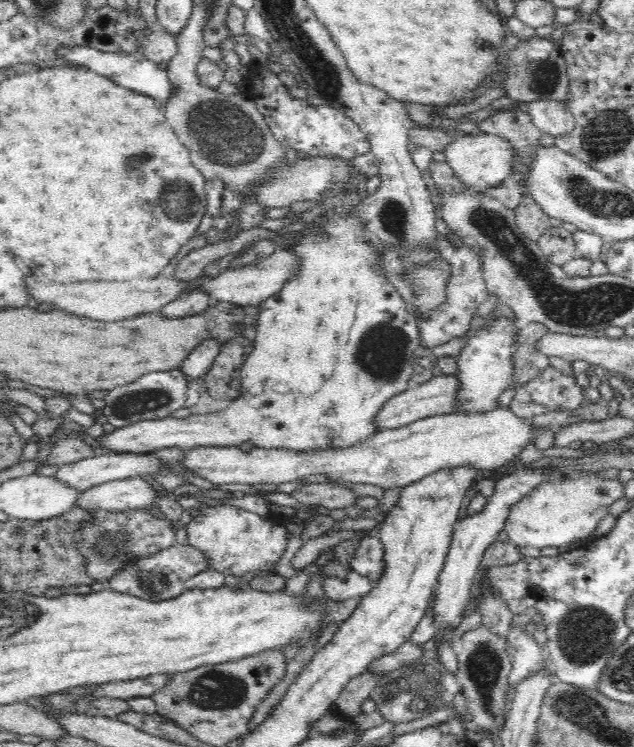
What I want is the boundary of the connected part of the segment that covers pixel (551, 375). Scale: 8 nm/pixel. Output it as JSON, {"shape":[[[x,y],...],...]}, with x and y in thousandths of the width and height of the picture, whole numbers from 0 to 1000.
{"shape":[[[864,490],[864,495],[855,503],[833,510],[830,517],[815,519],[801,545],[817,557],[838,561],[849,554],[874,549],[912,549],[924,534],[918,521],[909,514],[907,505],[893,503]]]}

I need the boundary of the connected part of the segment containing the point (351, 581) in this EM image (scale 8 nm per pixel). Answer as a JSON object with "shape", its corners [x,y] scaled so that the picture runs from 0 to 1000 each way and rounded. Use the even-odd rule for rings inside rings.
{"shape":[[[550,764],[543,774],[536,771],[509,778],[509,790],[524,805],[574,802],[595,782],[595,776]]]}

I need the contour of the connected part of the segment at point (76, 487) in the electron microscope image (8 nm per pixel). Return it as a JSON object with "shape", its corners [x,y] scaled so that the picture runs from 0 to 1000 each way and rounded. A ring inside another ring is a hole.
{"shape":[[[229,606],[156,608],[91,624],[80,639],[101,653],[128,660],[153,648],[243,635],[251,624],[256,621]]]}

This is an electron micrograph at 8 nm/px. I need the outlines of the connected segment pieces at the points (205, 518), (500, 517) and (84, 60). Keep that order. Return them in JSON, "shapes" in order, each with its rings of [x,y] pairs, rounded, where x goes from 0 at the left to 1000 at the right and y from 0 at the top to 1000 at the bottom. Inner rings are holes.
{"shapes":[[[[287,663],[282,667],[292,688],[300,688],[293,699],[297,726],[317,735],[338,751],[338,763],[350,770],[380,772],[388,766],[409,763],[426,766],[443,750],[453,731],[451,704],[435,703],[388,680],[347,675],[319,676],[311,665]]],[[[814,629],[811,633],[782,643],[782,659],[773,665],[773,672],[760,688],[751,688],[748,693],[740,691],[724,696],[716,707],[716,718],[711,734],[705,742],[703,754],[692,771],[686,786],[685,801],[678,809],[678,827],[688,839],[691,851],[680,861],[688,884],[694,886],[710,905],[722,906],[726,885],[722,873],[716,865],[716,849],[729,841],[735,823],[741,819],[741,809],[746,807],[746,793],[749,788],[749,774],[759,755],[762,742],[773,730],[784,723],[785,714],[793,710],[804,681],[830,660],[847,652],[861,641],[875,641],[880,635],[855,635],[853,632],[826,632]]],[[[117,64],[117,67],[98,70],[98,78],[117,83],[117,86],[126,86],[129,91],[139,91],[159,102],[167,102],[200,120],[240,131],[259,141],[265,141],[282,126],[282,119],[268,106],[267,96],[252,94],[249,86],[232,79],[227,72],[196,75],[164,72],[147,64]]]]}

